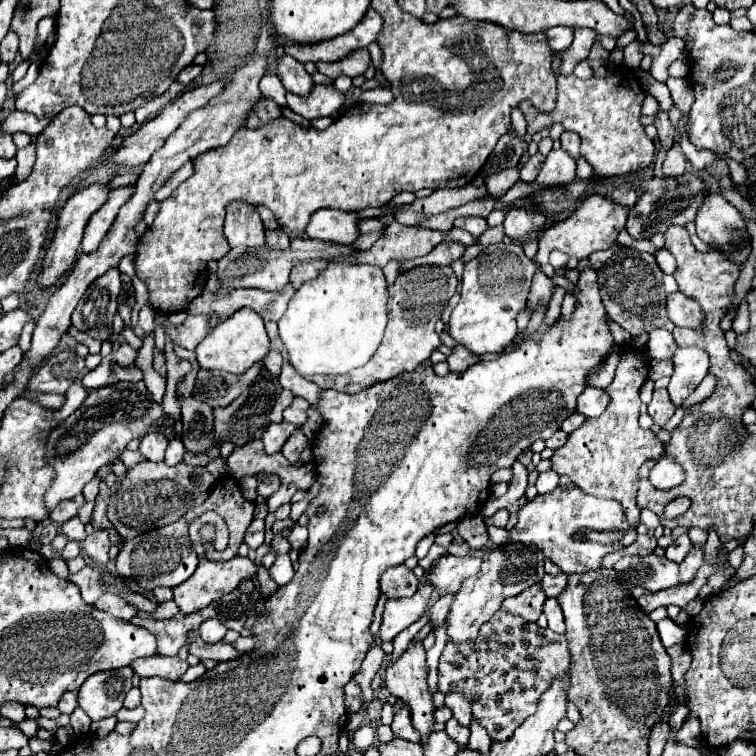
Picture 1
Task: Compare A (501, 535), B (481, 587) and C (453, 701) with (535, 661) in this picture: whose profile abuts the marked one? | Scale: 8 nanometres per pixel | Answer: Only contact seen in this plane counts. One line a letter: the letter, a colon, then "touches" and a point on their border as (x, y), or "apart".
A: apart
B: touches (477, 632)
C: touches (464, 698)

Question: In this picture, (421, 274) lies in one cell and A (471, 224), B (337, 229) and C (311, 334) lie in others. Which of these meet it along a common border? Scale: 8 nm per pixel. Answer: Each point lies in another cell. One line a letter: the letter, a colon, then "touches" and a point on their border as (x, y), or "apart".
A: apart
B: apart
C: touches (375, 350)

